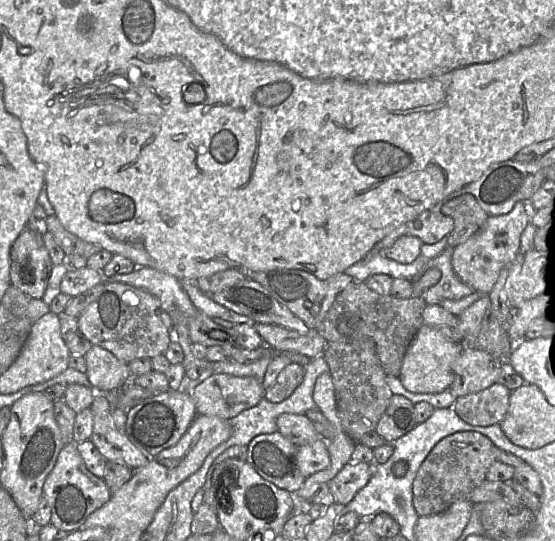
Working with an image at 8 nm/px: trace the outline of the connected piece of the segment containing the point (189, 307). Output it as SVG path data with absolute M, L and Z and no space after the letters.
M136 266L130 273L115 274L102 281L122 282L145 290L159 299L161 310L167 313L177 310L191 316L198 311L176 277L151 267Z

